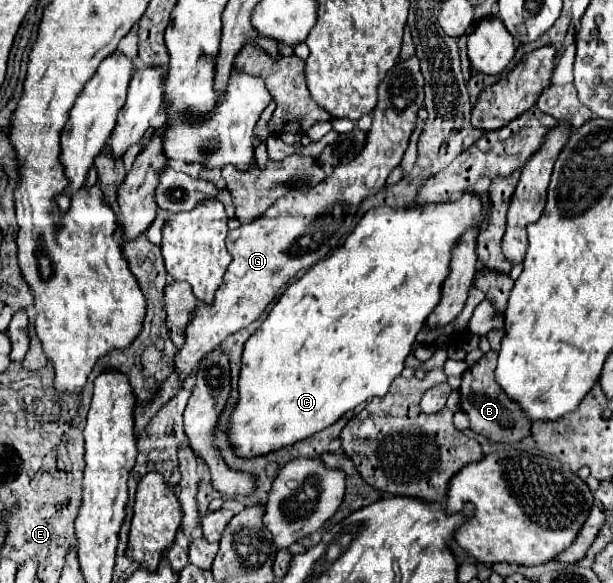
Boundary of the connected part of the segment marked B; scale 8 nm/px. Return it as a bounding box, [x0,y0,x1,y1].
[459,350,531,444]

